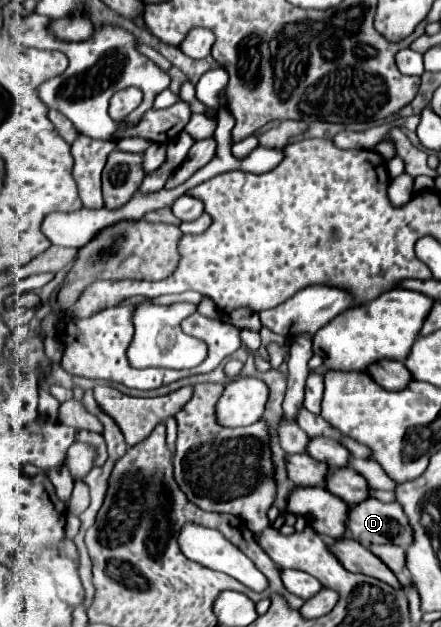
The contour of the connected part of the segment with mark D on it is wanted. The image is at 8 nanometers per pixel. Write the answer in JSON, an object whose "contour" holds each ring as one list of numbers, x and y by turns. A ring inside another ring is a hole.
{"contour":[[370,498,350,508,348,536,366,548,374,544,396,544,408,548,414,540,414,530,398,502,384,504]]}

